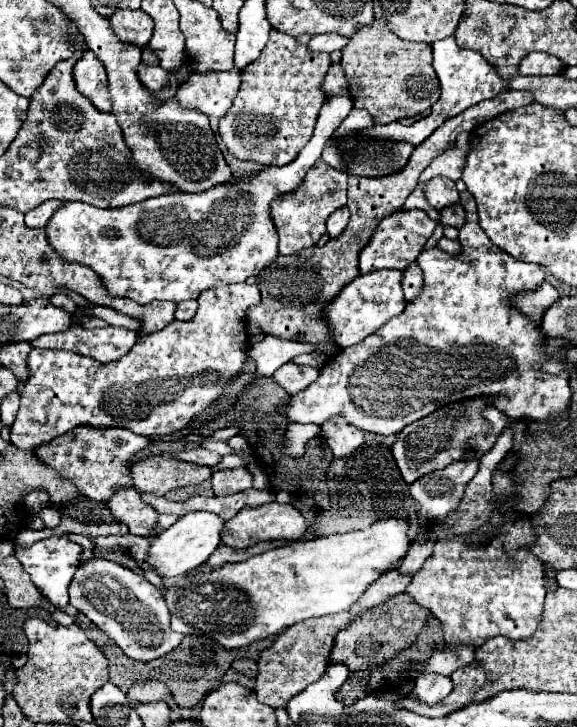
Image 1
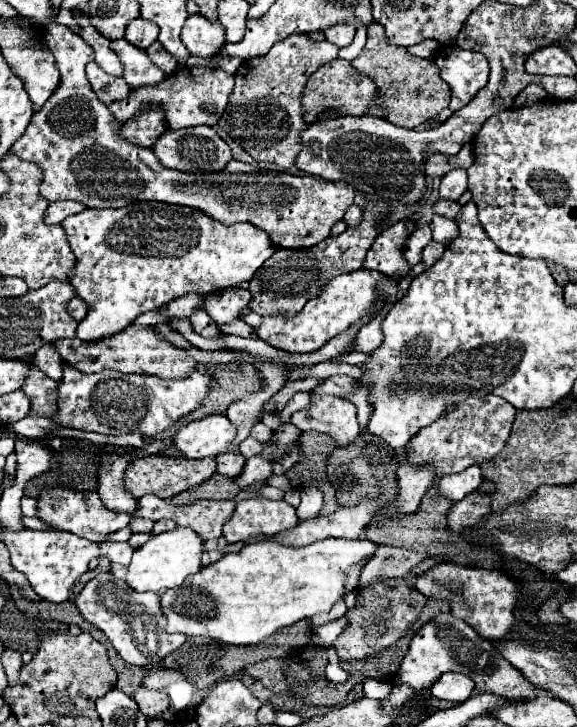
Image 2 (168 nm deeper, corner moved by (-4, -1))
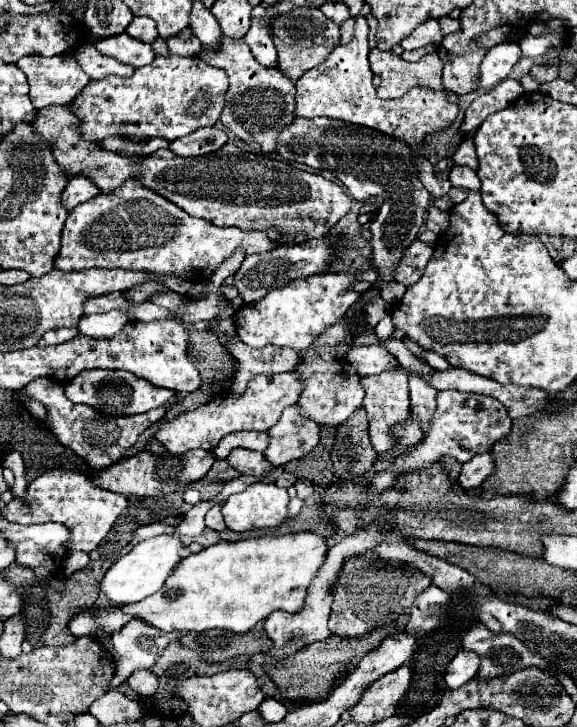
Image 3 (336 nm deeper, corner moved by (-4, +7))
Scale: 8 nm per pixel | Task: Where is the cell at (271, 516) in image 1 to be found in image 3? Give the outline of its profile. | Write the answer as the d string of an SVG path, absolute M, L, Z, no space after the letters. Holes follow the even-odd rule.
M254 483L242 493L234 493L222 505L226 527L232 531L250 531L276 527L286 519L290 497L286 489L274 483Z

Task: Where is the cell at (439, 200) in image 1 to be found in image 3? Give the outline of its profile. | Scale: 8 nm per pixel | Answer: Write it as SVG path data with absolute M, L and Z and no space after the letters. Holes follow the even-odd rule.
M452 167L450 171L450 183L454 187L466 187L466 189L480 189L480 179L474 169L470 167Z

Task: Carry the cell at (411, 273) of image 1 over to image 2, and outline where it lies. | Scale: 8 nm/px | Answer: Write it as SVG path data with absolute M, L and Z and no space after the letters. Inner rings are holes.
M408 217L398 219L376 237L364 261L366 269L376 269L388 277L394 277L396 281L410 277L412 265L404 261L404 255L400 251L402 241L406 241L408 237L408 221Z

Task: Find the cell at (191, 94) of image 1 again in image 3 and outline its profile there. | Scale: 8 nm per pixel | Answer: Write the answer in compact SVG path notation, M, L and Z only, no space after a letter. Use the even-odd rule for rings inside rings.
M164 55L156 57L152 65L146 65L144 69L136 69L132 77L118 77L108 75L102 79L88 81L88 85L76 95L72 101L72 111L78 117L80 133L84 141L102 143L106 137L122 137L122 139L154 139L162 137L166 141L176 141L196 129L202 127L214 127L220 119L220 113L224 109L224 95L228 91L228 77L222 69L204 65L200 57L178 57L178 55Z

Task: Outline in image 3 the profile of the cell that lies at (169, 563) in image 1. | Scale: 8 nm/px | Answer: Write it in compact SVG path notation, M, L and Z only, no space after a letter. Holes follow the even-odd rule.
M160 535L154 539L140 541L138 545L132 547L130 553L126 553L122 559L118 559L104 573L104 577L100 579L100 593L104 593L112 605L138 603L138 601L146 599L148 595L156 593L164 585L164 581L172 573L172 567L176 567L182 561L182 557L180 557L182 549L184 549L184 545L180 543L178 535Z

